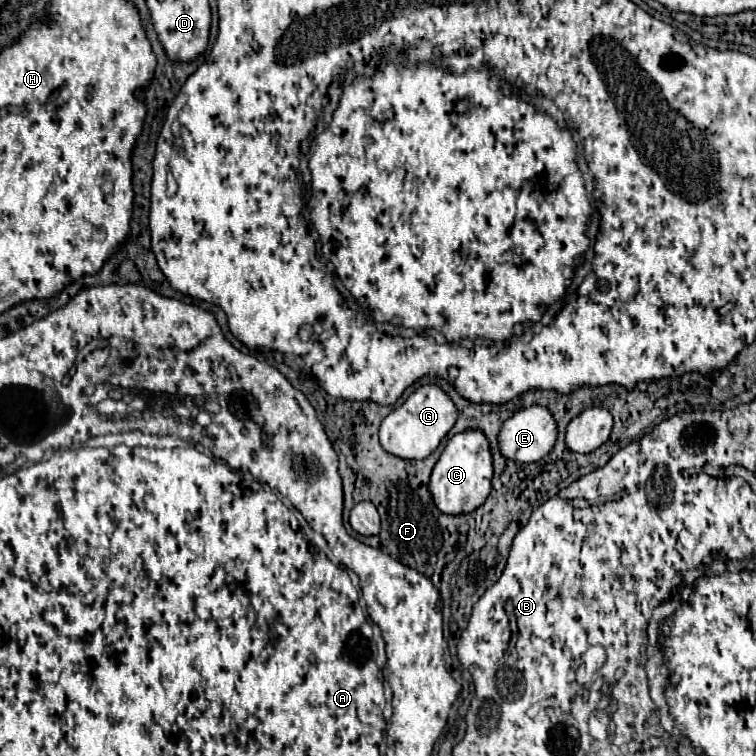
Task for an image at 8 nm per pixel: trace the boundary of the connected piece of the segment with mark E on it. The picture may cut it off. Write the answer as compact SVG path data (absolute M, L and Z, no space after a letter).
M531 405L513 413L499 431L499 451L515 463L535 463L549 455L557 439L551 413L541 405Z

